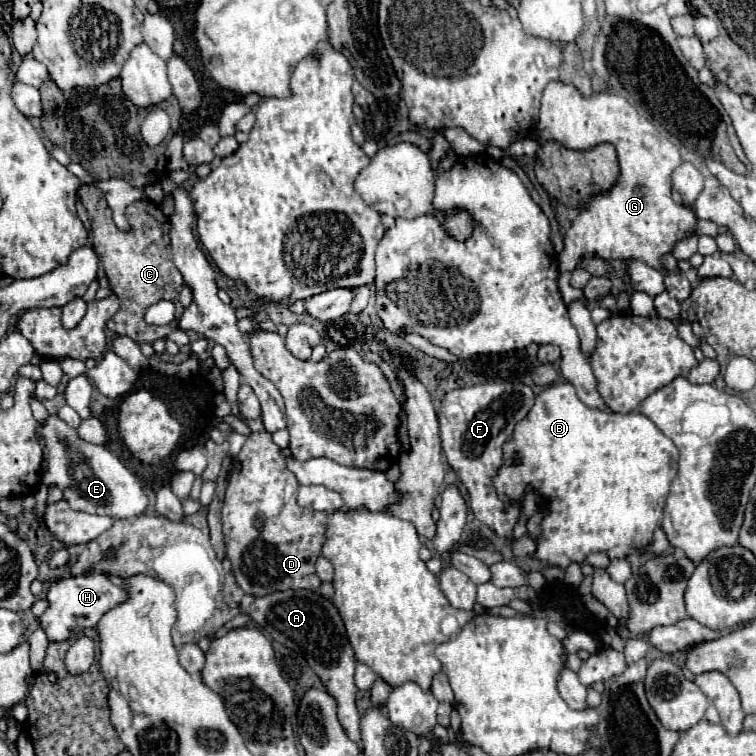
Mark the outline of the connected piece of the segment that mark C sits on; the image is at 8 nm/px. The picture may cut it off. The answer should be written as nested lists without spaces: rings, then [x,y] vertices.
[[[83,185],[79,189],[79,199],[85,205],[89,219],[93,223],[93,247],[95,247],[101,263],[105,265],[105,275],[111,283],[113,293],[121,299],[121,309],[109,319],[107,327],[111,331],[115,331],[117,335],[127,335],[127,337],[135,339],[137,343],[153,345],[157,339],[161,339],[169,331],[173,331],[177,327],[177,323],[173,323],[171,327],[147,325],[143,319],[147,307],[151,307],[153,303],[157,303],[161,299],[171,299],[177,305],[175,319],[179,319],[185,311],[179,303],[179,291],[181,291],[183,277],[171,259],[167,217],[161,213],[159,205],[155,205],[151,201],[135,201],[135,203],[131,203],[131,207],[125,209],[125,217],[131,225],[131,231],[123,233],[115,227],[115,223],[111,219],[111,209],[109,209],[103,193],[95,185]]]

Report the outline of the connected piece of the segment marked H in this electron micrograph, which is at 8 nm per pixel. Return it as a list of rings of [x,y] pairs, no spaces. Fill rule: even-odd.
[[[95,571],[79,577],[65,577],[65,579],[53,581],[45,599],[49,607],[39,617],[39,627],[47,633],[49,641],[67,641],[79,635],[85,627],[95,627],[105,611],[113,609],[115,605],[127,599],[127,593],[121,587],[113,585],[105,573]]]

